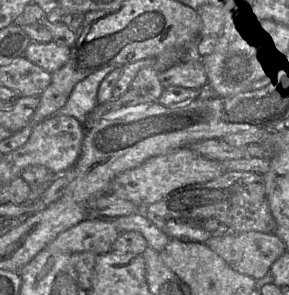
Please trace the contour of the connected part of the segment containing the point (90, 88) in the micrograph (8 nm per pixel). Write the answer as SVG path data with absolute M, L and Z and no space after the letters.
M108 66L78 82L74 86L66 104L52 116L67 115L74 117L84 127L87 115L97 105L97 93L101 82L116 68L120 67Z

